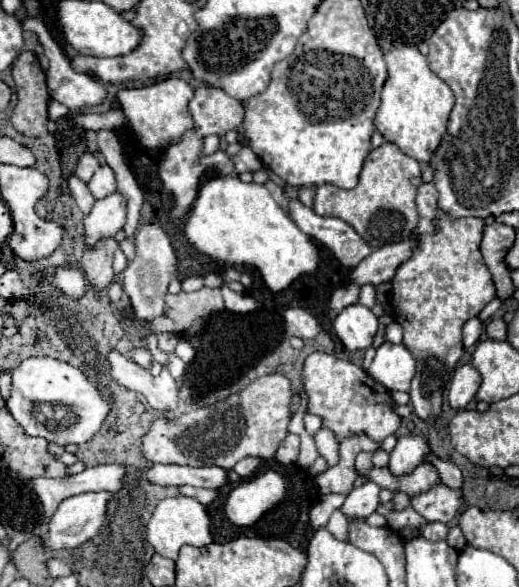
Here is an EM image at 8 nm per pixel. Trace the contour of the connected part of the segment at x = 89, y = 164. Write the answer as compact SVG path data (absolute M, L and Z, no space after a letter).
M86 151L86 153L80 157L80 161L78 161L76 177L78 177L78 179L82 179L84 183L88 183L88 179L94 175L94 171L96 171L98 167L100 167L100 163L98 163L98 159L94 157L94 153Z

